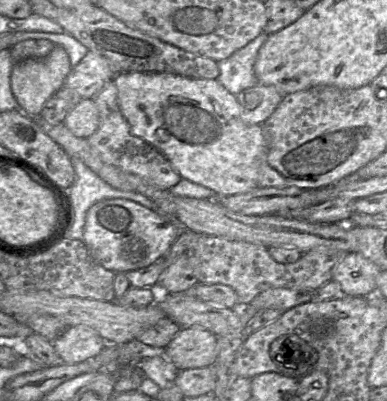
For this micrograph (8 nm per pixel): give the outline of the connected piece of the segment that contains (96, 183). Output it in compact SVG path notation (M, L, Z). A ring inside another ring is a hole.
M72 158L75 182L66 189L68 200L68 226L63 233L65 238L83 241L88 210L97 202L107 199L127 199L152 209L185 230L180 221L162 211L150 198L140 193L115 189L96 175L81 160Z

